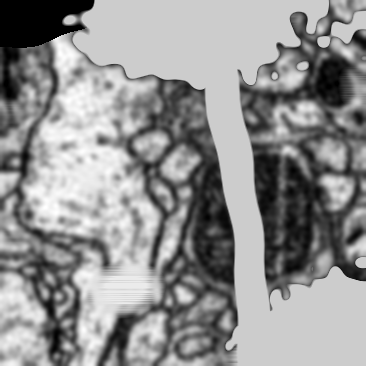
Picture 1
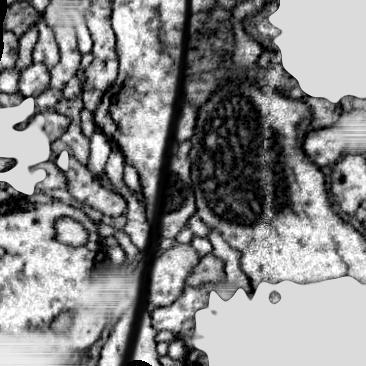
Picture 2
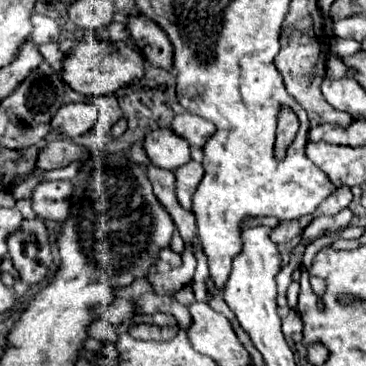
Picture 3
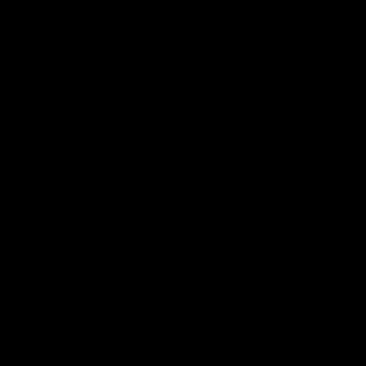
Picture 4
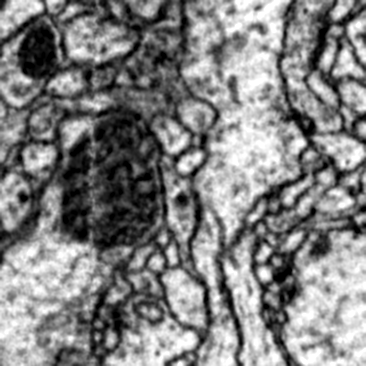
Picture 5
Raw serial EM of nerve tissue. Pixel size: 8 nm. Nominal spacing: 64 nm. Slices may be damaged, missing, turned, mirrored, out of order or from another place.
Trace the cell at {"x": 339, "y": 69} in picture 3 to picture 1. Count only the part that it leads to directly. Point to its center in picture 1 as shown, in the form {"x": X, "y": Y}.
{"x": 1, "y": 102}

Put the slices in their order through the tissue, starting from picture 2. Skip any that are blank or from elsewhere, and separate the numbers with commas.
2, 5, 1, 3

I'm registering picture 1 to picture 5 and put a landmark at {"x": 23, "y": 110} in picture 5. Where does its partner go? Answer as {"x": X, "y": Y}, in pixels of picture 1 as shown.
{"x": 355, "y": 139}

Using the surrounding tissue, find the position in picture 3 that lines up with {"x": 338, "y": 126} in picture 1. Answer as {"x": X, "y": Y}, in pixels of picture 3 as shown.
{"x": 42, "y": 133}

